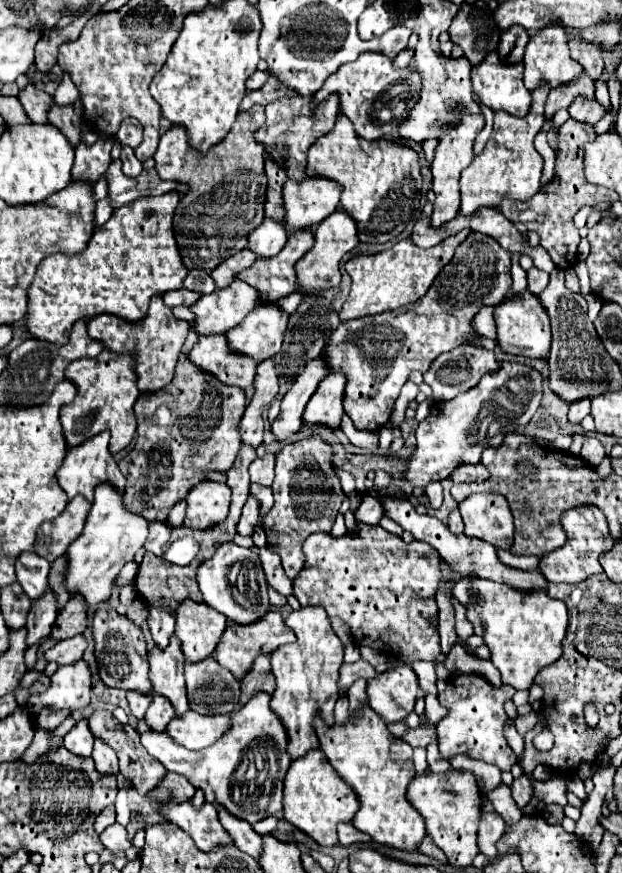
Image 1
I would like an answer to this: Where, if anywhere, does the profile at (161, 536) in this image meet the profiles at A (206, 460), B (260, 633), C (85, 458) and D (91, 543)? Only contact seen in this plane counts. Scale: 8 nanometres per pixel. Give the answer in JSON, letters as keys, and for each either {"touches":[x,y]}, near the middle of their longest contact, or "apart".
{"A":{"touches":[158,520]},"B":"apart","C":"apart","D":{"touches":[147,534]}}

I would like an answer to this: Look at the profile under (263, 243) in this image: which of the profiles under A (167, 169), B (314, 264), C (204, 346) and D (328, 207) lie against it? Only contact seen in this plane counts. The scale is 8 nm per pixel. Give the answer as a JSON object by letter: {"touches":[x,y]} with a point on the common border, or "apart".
{"A":{"touches":[252,230]},"B":"apart","C":"apart","D":{"touches":[285,227]}}

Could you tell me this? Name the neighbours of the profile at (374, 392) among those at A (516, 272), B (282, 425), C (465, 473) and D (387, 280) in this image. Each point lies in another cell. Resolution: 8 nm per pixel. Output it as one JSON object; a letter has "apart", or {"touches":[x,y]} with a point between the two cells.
{"A":{"touches":[510,273]},"B":{"touches":[327,360]},"C":"apart","D":{"touches":[417,299]}}

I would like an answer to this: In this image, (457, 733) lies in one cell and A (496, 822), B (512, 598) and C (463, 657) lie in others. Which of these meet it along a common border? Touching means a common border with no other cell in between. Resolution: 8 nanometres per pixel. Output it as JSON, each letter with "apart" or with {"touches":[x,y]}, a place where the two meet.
{"A":"apart","B":{"touches":[510,685]},"C":{"touches":[480,675]}}

